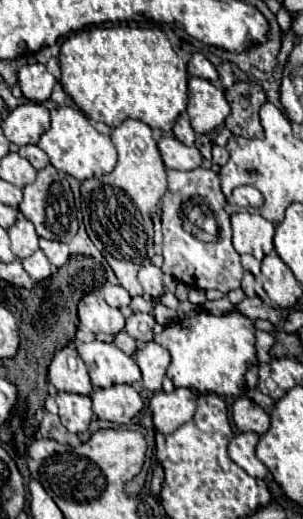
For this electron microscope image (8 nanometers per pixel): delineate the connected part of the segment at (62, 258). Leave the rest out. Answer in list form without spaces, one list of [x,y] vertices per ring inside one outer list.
[[[39,239],[39,247],[45,251],[45,255],[47,255],[47,259],[51,261],[53,267],[61,267],[69,259],[69,247],[61,241]]]

